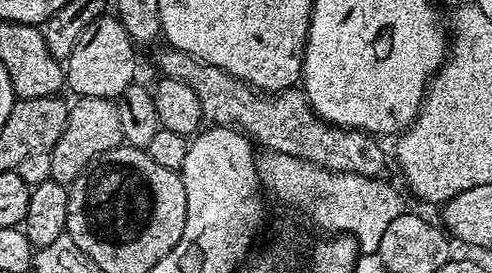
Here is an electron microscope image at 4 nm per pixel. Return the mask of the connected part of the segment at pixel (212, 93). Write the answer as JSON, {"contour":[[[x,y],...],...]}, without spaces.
{"contour":[[[164,47],[154,55],[161,77],[179,79],[199,95],[201,116],[210,126],[237,129],[252,139],[262,150],[283,155],[295,155],[333,173],[364,173],[381,177],[385,169],[385,153],[370,134],[360,129],[342,129],[319,116],[300,88],[285,89],[282,93],[262,93],[232,77],[225,69],[187,55],[172,47]]]}

